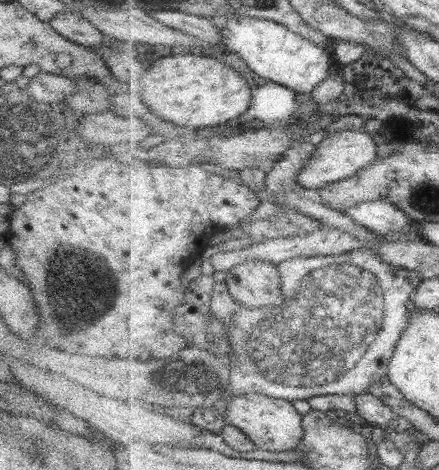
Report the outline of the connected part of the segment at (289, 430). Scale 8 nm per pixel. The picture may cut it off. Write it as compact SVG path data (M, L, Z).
M259 393L237 394L237 397L229 402L226 419L229 425L235 425L244 430L256 442L258 448L271 452L297 450L306 437L304 416L289 399Z

